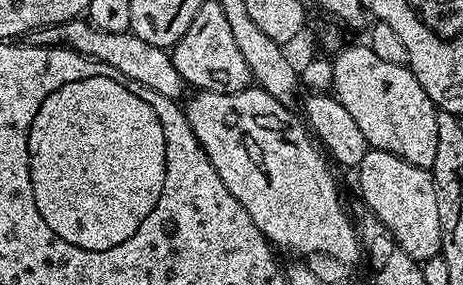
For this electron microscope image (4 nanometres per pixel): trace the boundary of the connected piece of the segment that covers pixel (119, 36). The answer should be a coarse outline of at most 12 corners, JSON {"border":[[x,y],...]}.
{"border":[[86,19],[43,25],[29,45],[67,46],[171,101],[186,86],[171,52]]}

